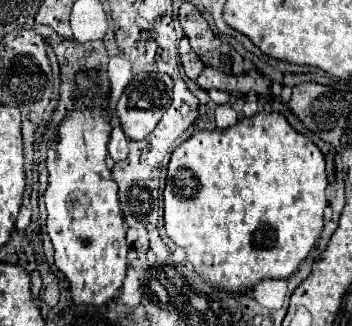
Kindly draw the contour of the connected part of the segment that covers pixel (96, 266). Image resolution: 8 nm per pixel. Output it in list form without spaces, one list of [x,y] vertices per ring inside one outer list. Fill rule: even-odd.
[[[95,100],[95,110],[87,112],[83,108],[75,108],[65,124],[59,128],[59,138],[49,144],[49,186],[45,190],[45,206],[47,206],[47,232],[55,248],[55,266],[67,276],[71,286],[71,298],[75,304],[93,304],[101,306],[113,300],[125,280],[127,274],[126,230],[122,212],[118,204],[118,186],[111,178],[111,172],[105,164],[107,142],[109,142],[109,114]]]

